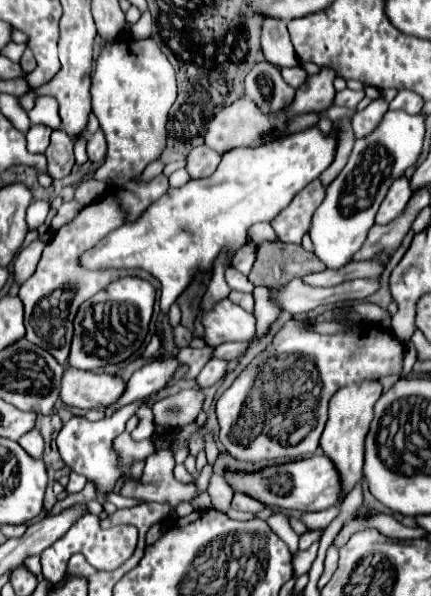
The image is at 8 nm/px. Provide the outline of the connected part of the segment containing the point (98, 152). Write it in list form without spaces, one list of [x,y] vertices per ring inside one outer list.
[[[102,130],[94,132],[88,138],[88,148],[86,150],[88,150],[90,162],[94,162],[94,164],[98,164],[104,158],[104,154],[106,154],[106,140],[104,140],[104,132]]]

